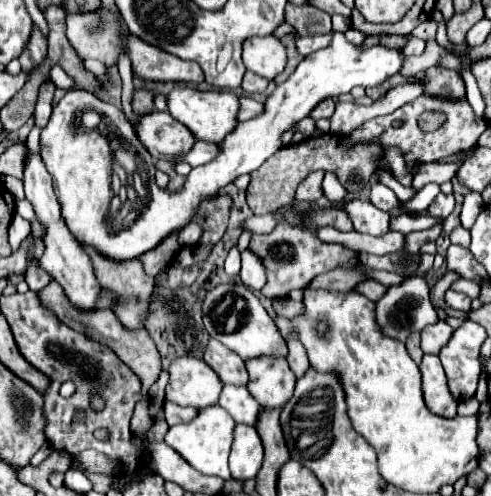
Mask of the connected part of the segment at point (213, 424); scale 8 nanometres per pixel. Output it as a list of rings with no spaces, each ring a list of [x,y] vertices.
[[[211,406],[199,412],[199,416],[189,422],[189,424],[177,424],[171,426],[165,442],[177,450],[195,470],[199,470],[201,474],[209,474],[209,476],[219,476],[223,480],[231,480],[231,472],[229,472],[229,452],[231,452],[231,444],[233,444],[233,428],[235,422],[231,420],[231,416],[219,408],[219,406]]]

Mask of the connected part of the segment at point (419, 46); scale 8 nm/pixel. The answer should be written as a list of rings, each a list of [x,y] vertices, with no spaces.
[[[407,34],[407,36],[405,36],[405,42],[407,42],[405,48],[403,48],[403,54],[405,54],[405,56],[411,56],[411,54],[423,54],[423,50],[425,50],[425,42],[423,42],[423,40],[419,40],[419,38]]]

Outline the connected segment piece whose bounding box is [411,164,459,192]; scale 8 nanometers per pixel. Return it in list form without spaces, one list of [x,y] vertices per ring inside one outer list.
[[[421,164],[421,168],[414,175],[411,186],[418,192],[429,182],[443,184],[455,176],[457,168],[459,164]]]

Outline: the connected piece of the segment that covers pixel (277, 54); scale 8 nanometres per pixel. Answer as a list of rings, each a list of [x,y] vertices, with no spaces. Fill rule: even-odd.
[[[275,36],[251,38],[243,44],[243,62],[257,76],[275,80],[287,66],[287,50]]]

